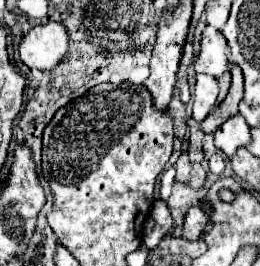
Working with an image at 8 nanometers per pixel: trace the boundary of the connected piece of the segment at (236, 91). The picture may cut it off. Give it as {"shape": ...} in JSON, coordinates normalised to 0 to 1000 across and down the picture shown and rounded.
{"shape":[[[885,241],[885,271],[892,271],[885,338],[877,338],[869,368],[777,451],[777,489],[785,496],[831,496],[831,481],[854,459],[869,459],[900,429],[915,429],[915,391],[923,391],[931,353],[938,353],[938,293],[931,293],[931,263],[923,263],[915,241]]]}

